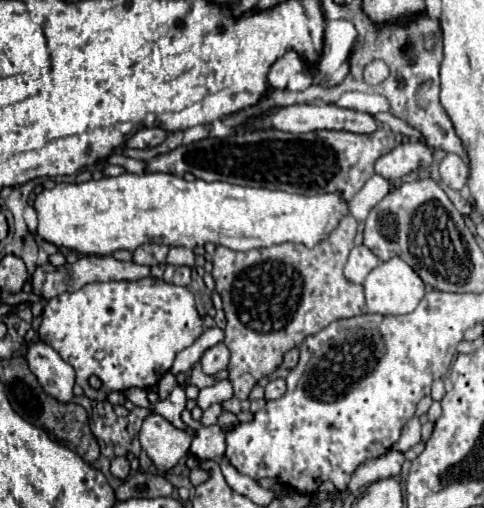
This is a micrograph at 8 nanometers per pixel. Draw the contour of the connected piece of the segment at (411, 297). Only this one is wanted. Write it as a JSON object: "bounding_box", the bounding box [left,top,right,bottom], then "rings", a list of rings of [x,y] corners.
{"bounding_box":[364,258,424,316],"rings":[[[392,258],[388,262],[380,262],[364,282],[366,292],[366,312],[368,314],[382,314],[382,316],[402,316],[416,310],[420,298],[424,296],[424,282],[404,260]]]}

